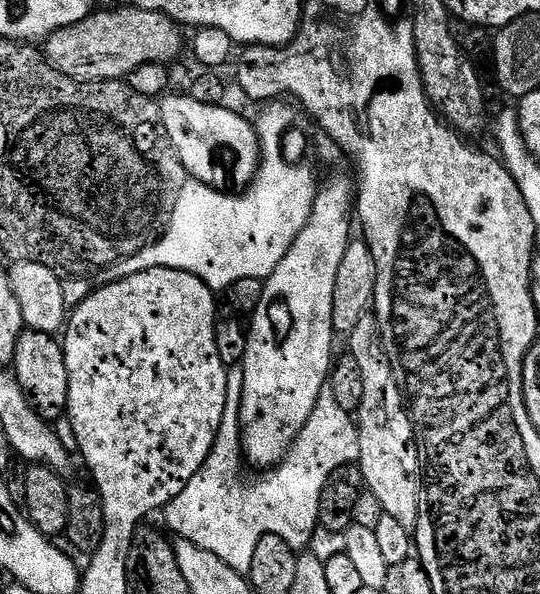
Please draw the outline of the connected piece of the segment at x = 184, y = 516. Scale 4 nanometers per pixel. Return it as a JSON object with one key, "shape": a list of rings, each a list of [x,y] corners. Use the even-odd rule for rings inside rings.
{"shape":[[[231,368],[227,371],[227,403],[225,416],[221,416],[221,428],[217,428],[217,440],[213,440],[213,448],[205,460],[205,464],[185,484],[173,501],[162,511],[161,517],[167,521],[166,529],[176,539],[184,538],[189,544],[197,544],[197,548],[205,548],[205,552],[213,552],[220,560],[225,560],[233,572],[247,576],[253,564],[253,556],[258,541],[266,534],[283,537],[291,547],[307,548],[319,526],[319,505],[323,489],[327,481],[344,468],[358,463],[360,456],[359,427],[356,419],[347,414],[337,404],[330,388],[325,388],[317,400],[315,410],[309,416],[305,428],[300,432],[294,445],[288,450],[286,458],[278,466],[266,472],[255,473],[249,469],[243,453],[243,433],[239,427],[239,413],[243,403],[243,371]]]}

